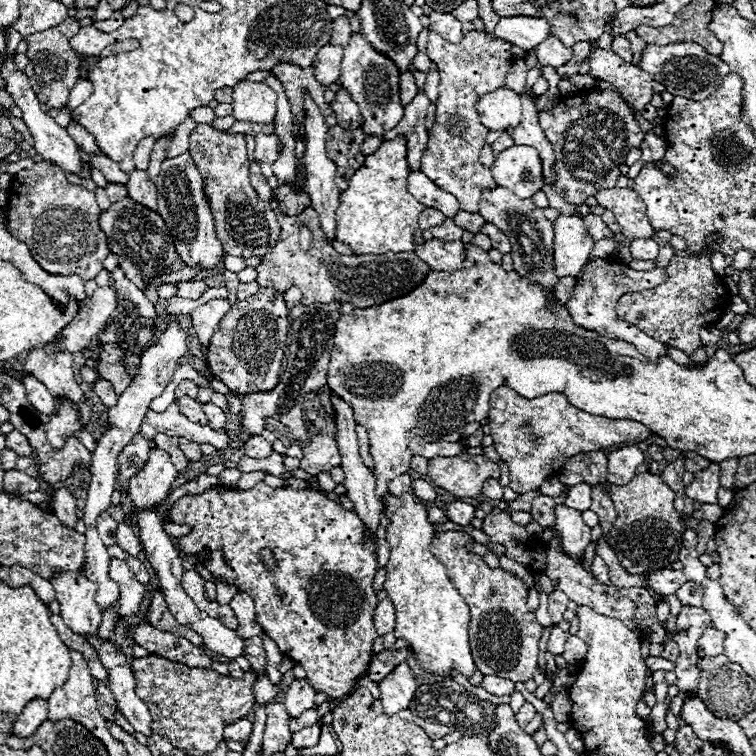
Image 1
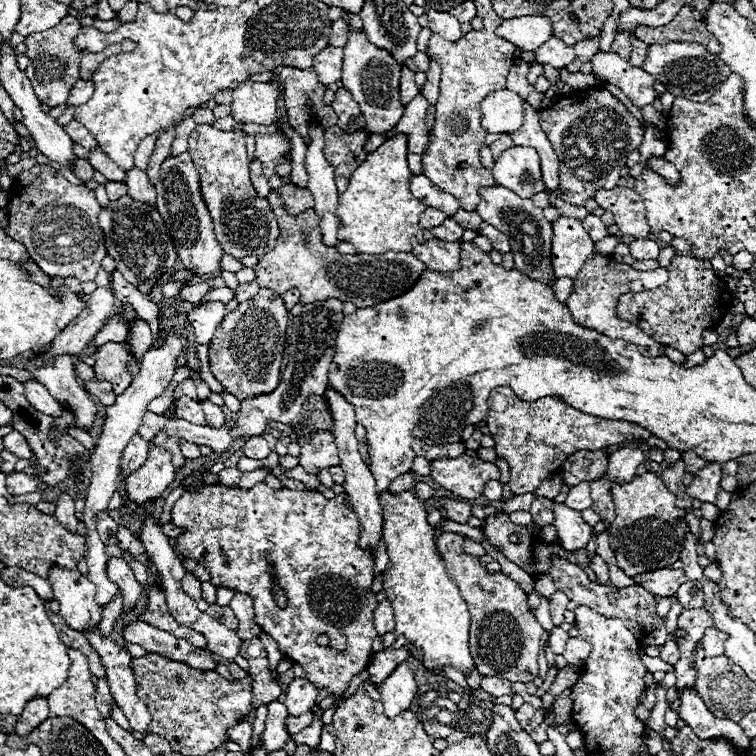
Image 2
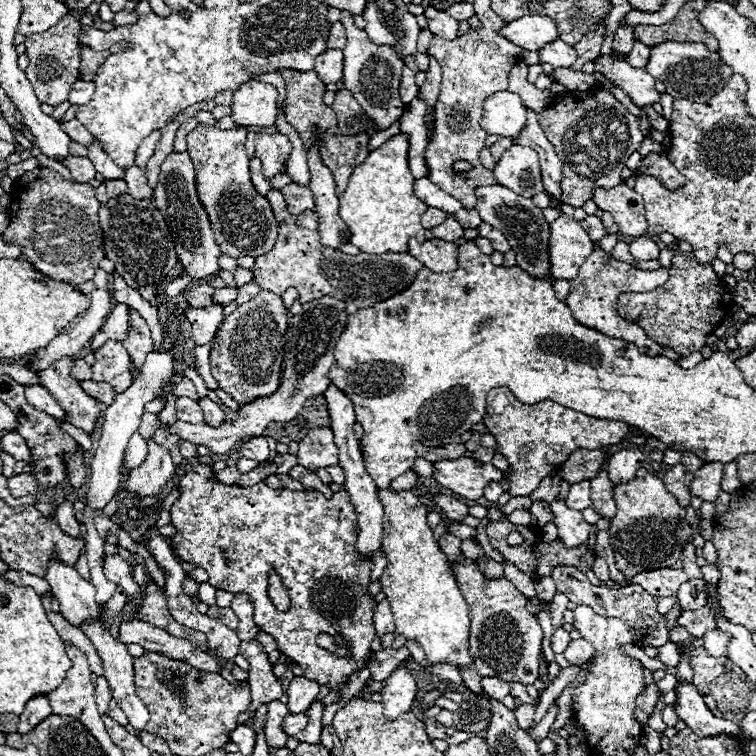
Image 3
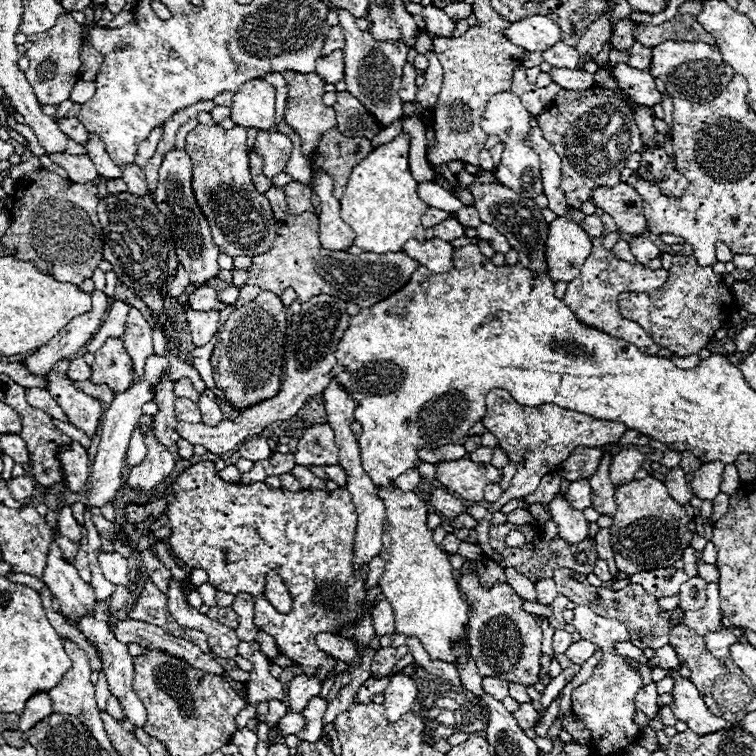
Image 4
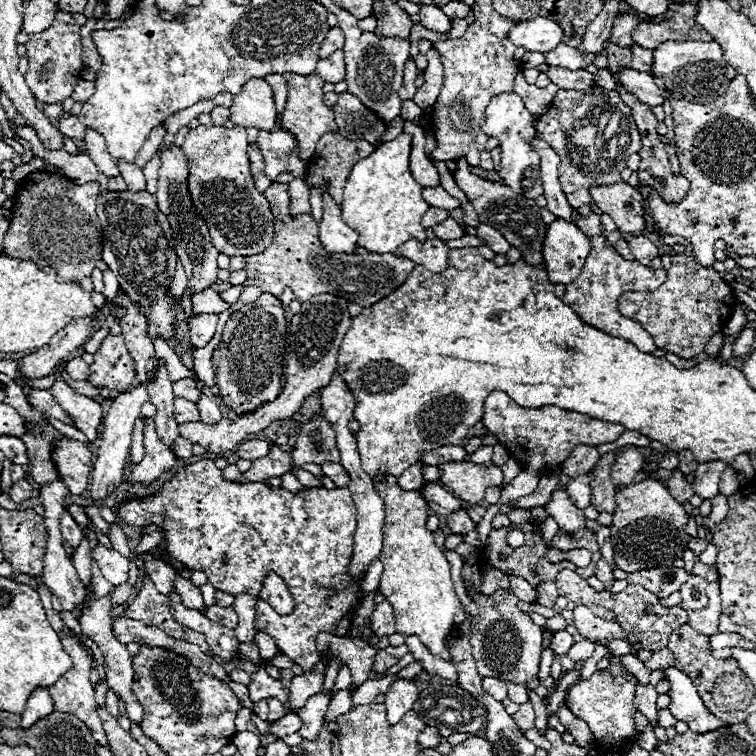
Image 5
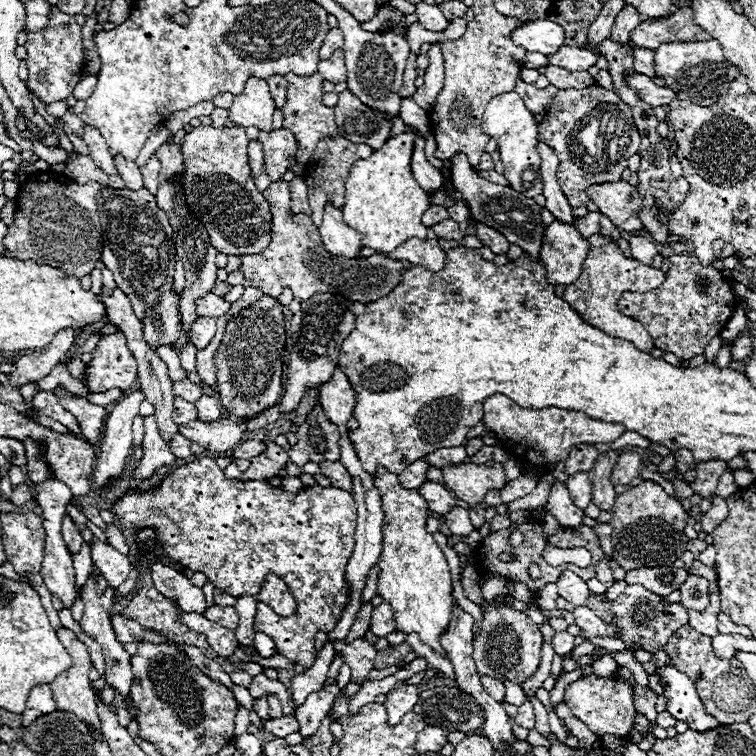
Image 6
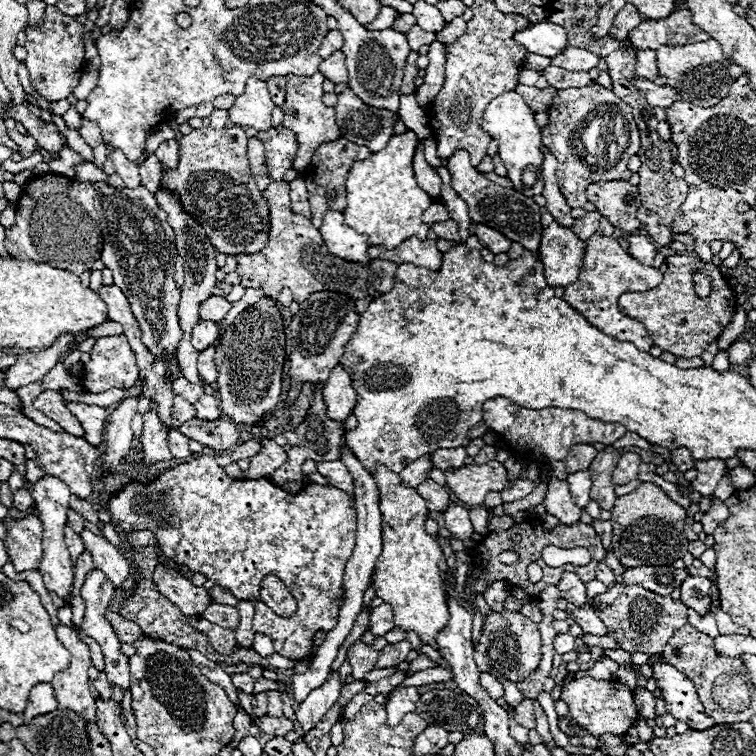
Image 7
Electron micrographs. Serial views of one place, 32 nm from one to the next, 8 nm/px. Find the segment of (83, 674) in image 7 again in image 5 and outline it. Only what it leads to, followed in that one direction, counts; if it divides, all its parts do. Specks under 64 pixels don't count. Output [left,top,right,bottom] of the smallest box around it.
[50,634,110,748]

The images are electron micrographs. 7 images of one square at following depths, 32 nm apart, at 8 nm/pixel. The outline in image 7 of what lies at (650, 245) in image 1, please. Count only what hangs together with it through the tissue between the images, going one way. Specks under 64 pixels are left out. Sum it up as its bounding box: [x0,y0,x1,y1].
[628,234,658,266]

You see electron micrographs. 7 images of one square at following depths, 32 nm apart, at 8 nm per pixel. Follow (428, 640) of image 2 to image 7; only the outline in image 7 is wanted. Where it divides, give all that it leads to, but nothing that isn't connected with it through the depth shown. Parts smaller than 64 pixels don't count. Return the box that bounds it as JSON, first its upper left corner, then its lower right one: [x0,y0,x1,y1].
[374,466,450,650]

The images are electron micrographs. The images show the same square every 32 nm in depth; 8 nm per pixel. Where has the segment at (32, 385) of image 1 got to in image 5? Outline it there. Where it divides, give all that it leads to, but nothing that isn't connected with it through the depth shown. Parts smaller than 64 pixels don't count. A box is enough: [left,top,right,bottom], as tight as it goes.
[28,388,74,426]

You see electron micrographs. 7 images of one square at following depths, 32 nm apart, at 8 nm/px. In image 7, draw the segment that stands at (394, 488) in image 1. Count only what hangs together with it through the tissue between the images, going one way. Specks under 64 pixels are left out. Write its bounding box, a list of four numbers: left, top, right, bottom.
[400,454,432,488]

